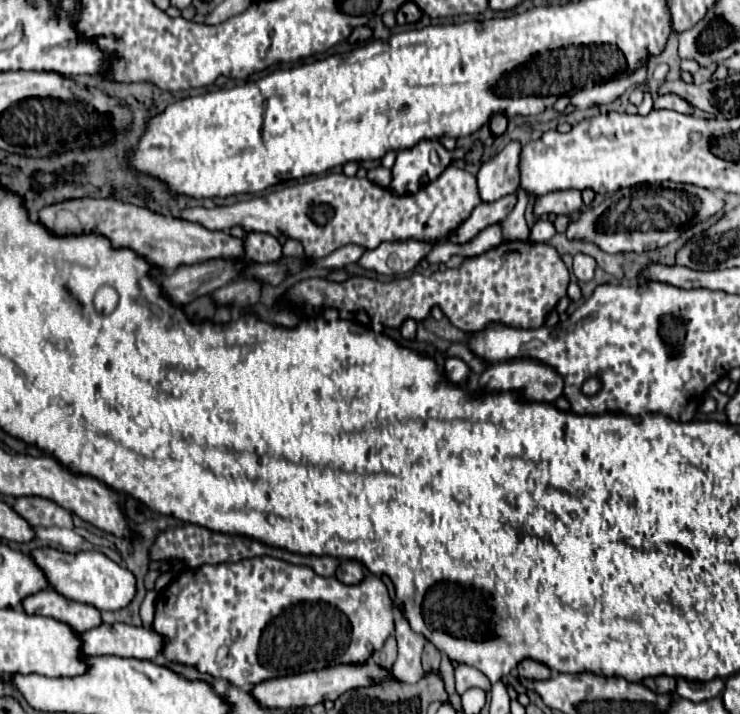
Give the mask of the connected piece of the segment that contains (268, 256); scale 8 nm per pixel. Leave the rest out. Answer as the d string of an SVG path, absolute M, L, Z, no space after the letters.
M249 233L245 239L247 259L253 263L277 263L283 259L281 245L273 235Z

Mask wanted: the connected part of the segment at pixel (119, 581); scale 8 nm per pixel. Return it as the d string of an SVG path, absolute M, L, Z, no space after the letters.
M43 547L31 551L33 561L45 569L45 577L49 577L49 587L61 593L67 599L87 603L97 607L99 611L117 611L131 603L135 595L135 577L131 571L119 567L115 561L105 557L99 551L79 551L79 553L65 553L59 549Z

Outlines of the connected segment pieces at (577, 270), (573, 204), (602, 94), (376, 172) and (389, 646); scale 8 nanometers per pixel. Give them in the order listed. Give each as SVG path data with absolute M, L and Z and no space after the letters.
M577 253L577 255L573 257L573 273L575 273L575 277L579 279L579 283L591 281L595 267L597 267L597 263L595 263L595 259L589 257L589 255Z
M569 189L569 191L553 191L543 197L537 197L535 213L555 213L555 215L573 215L581 209L581 191Z
M643 65L641 69L637 69L629 77L621 77L617 81L609 81L609 83L603 83L603 85L595 85L593 89L583 89L583 91L579 91L579 93L575 93L571 97L571 105L577 111L581 111L581 109L589 109L589 107L599 107L599 105L613 103L633 83L643 83L645 81L645 71L647 71L647 65Z
M377 167L377 169L371 169L371 171L367 173L367 179L373 181L375 185L389 187L389 183L391 183L391 171L385 169L385 167Z
M391 635L391 637L385 641L383 649L377 651L377 653L373 653L373 661L375 661L377 665L381 665L383 669L391 669L395 659L397 659L397 643L395 643L395 637Z

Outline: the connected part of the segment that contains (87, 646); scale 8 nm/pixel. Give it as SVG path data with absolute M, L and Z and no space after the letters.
M101 623L97 629L79 633L85 655L117 655L135 659L153 659L161 653L163 637L153 629L131 627L125 623Z

